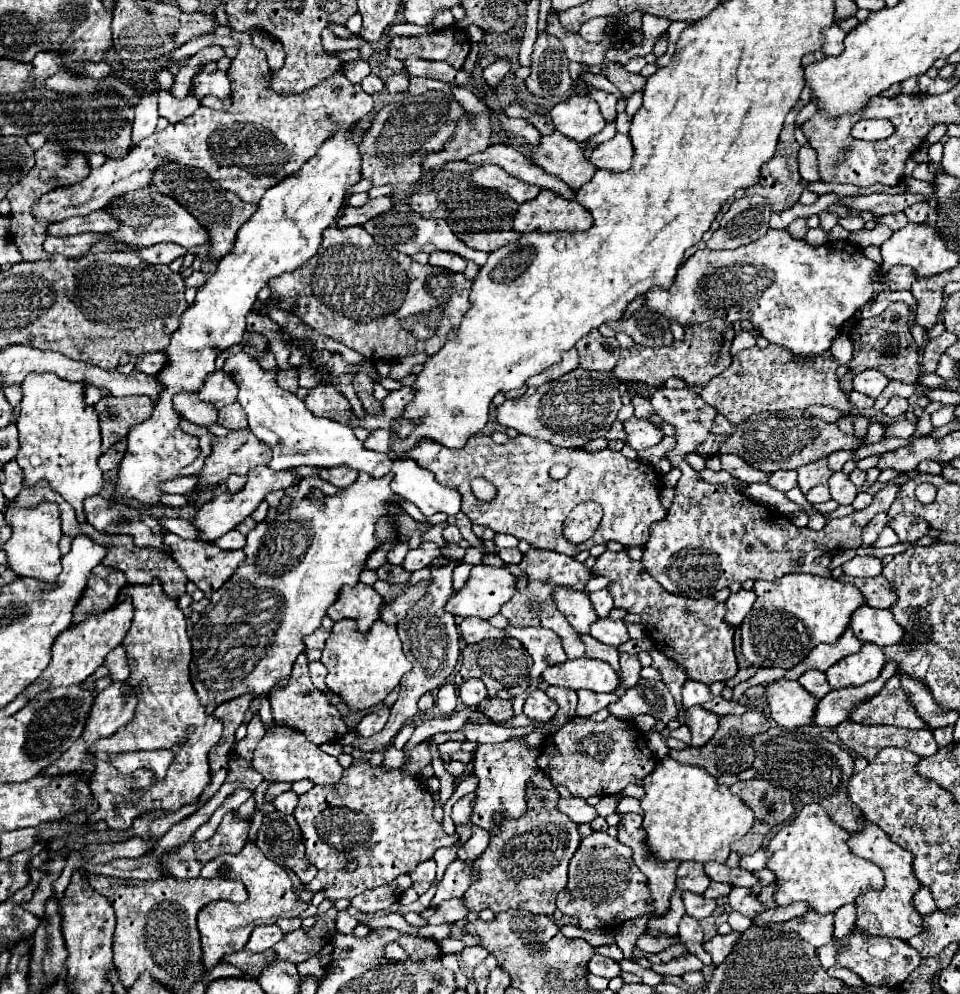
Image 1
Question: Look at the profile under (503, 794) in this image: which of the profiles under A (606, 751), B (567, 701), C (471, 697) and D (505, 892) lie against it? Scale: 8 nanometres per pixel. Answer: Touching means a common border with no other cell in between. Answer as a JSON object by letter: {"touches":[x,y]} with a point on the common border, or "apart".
{"A":{"touches":[535,760]},"B":"apart","C":"apart","D":{"touches":[513,818]}}

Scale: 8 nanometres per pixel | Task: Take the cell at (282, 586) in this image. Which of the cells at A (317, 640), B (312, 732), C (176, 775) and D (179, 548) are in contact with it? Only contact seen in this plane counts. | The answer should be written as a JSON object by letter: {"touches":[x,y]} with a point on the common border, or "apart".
{"A":{"touches":[307,635]},"B":{"touches":[289,675]},"C":{"touches":[191,681]},"D":{"touches":[232,574]}}

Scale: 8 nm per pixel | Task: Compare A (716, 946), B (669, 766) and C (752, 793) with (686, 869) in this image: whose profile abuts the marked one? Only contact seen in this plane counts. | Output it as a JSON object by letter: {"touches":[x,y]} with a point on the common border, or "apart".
{"A":"apart","B":{"touches":[692,861]},"C":"apart"}

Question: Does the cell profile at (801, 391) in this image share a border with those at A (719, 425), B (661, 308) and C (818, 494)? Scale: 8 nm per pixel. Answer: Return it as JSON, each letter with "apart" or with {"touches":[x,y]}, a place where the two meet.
{"A":{"touches":[726,418]},"B":{"touches":[797,353]},"C":"apart"}

